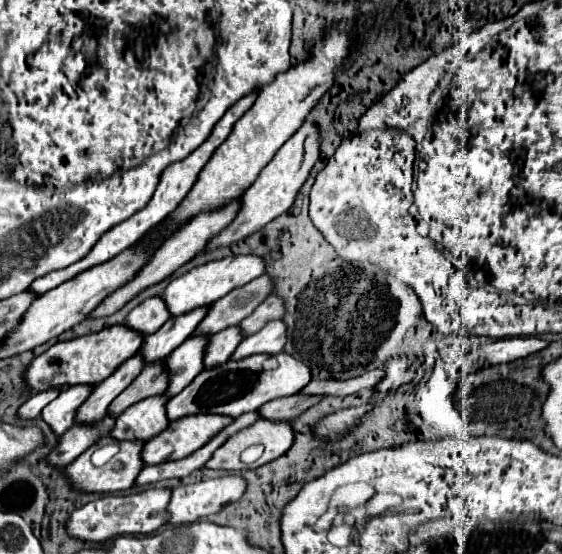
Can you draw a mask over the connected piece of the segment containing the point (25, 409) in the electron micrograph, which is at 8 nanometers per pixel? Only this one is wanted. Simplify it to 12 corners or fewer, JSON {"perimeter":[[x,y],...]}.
{"perimeter":[[48,388],[32,396],[18,408],[20,418],[36,418],[58,388]]}

